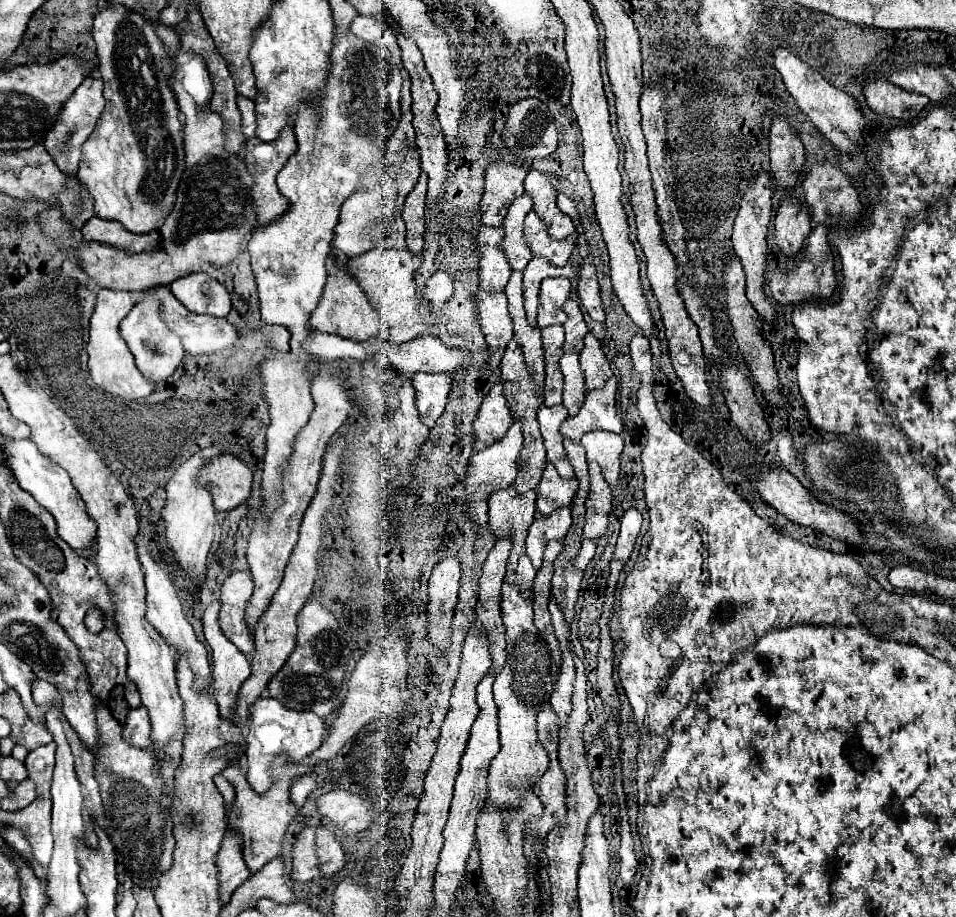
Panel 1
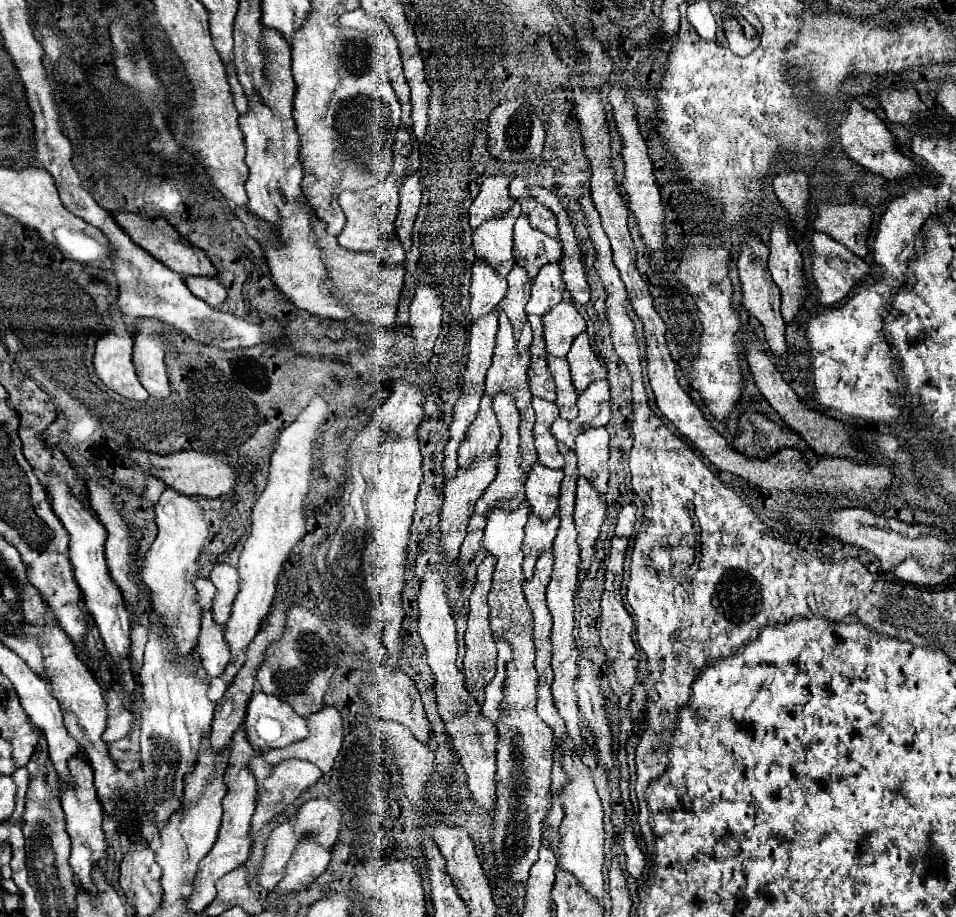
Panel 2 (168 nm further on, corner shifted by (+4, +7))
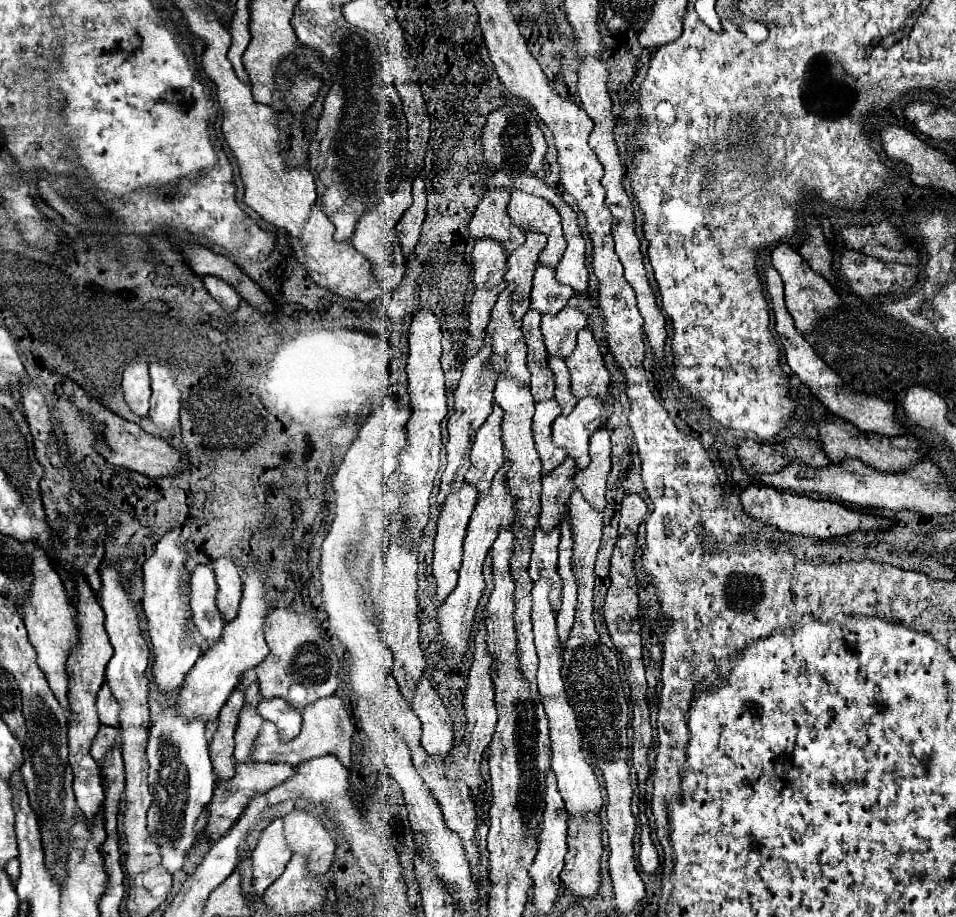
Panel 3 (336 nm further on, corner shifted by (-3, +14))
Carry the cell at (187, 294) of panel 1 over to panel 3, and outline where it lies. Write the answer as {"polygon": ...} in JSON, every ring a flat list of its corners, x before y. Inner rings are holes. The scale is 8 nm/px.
{"polygon":[[204,276,204,288,210,292,212,298,216,298,220,302,220,306,224,310,232,312,232,310,238,308,240,294,228,282,222,282,220,278,214,278,214,276]]}

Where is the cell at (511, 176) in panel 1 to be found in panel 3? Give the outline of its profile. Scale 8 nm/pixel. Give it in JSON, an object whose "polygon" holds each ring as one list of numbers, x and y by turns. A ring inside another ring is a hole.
{"polygon":[[498,188,484,194,470,222,472,238,494,236,496,240,502,240,502,244,506,244,506,252,514,252,514,248,522,246,524,232,508,216,508,200,510,200,508,188]]}

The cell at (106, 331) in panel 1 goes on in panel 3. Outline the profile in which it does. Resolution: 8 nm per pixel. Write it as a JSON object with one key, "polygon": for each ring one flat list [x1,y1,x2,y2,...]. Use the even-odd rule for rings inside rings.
{"polygon":[[130,362,122,374,122,390,132,412,146,416,150,410,150,378,146,362]]}

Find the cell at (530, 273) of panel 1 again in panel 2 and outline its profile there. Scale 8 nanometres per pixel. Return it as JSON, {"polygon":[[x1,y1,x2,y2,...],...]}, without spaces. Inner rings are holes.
{"polygon":[[515,265,507,275,507,285,507,295,495,311,503,311,509,317,519,351,527,351,531,343,531,327,527,323,525,303,531,293,531,279,527,277,527,271,521,265]]}

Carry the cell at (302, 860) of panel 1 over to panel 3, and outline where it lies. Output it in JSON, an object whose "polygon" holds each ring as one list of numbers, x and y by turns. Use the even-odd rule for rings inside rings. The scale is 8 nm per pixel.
{"polygon":[[280,818,264,828,252,856,254,888,258,894,264,894,264,890,284,872,284,866,292,856,292,850,284,838,284,822]]}

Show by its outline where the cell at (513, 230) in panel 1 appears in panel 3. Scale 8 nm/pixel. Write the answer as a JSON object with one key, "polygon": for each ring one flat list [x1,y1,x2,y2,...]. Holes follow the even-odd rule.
{"polygon":[[494,238,476,240,472,250,474,262,474,286,476,288,492,288,494,284,502,284,508,272,506,250]]}

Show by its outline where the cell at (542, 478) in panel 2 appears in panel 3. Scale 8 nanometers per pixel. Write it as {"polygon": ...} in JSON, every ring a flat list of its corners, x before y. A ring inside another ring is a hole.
{"polygon":[[566,456,566,460,554,468,550,474,542,476,542,494,540,494,540,502,542,502,542,512,540,512,540,526,542,530,552,530,560,524,562,516,564,516,564,504,570,498,574,484,568,480,570,472,574,470,574,460,570,460,570,456]]}

